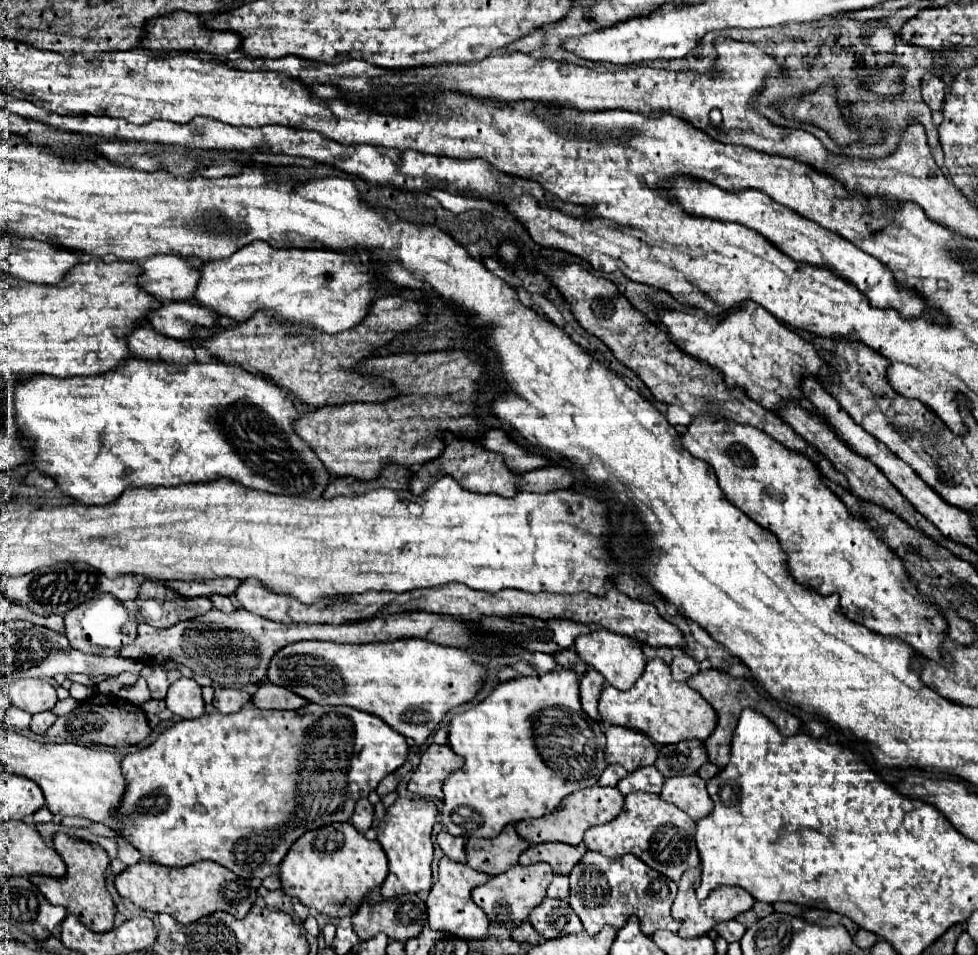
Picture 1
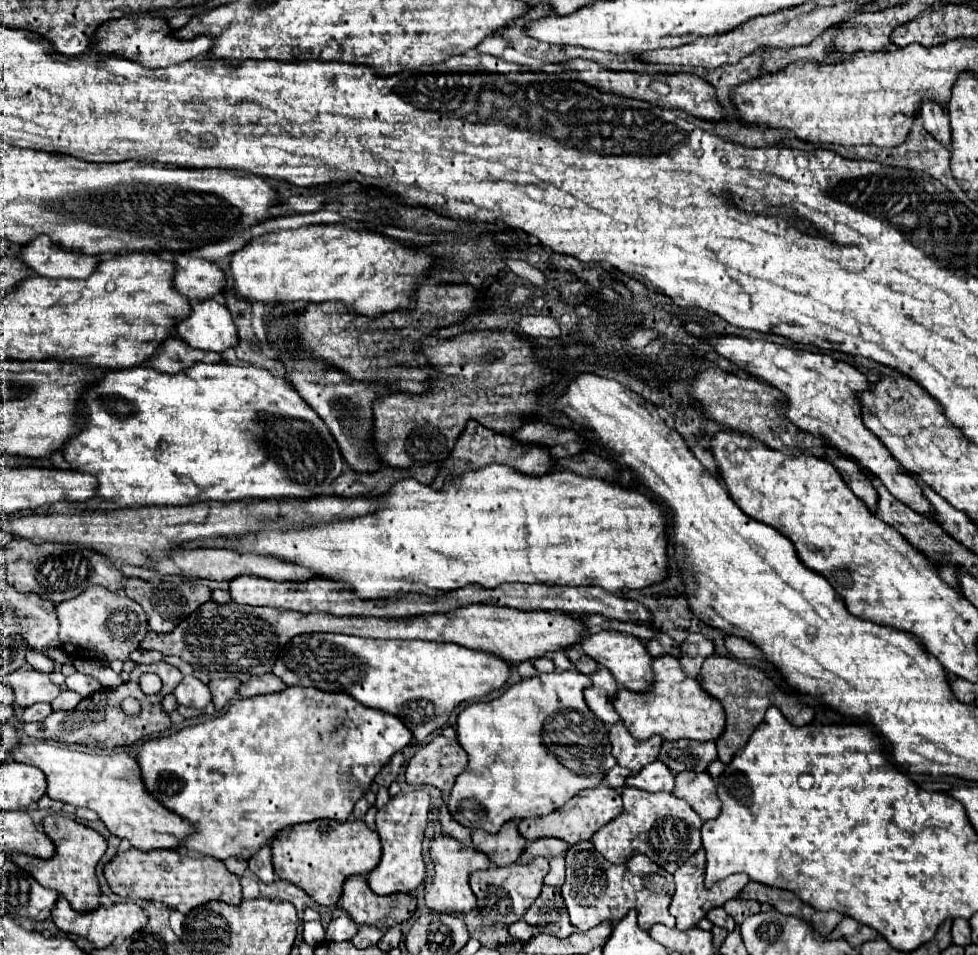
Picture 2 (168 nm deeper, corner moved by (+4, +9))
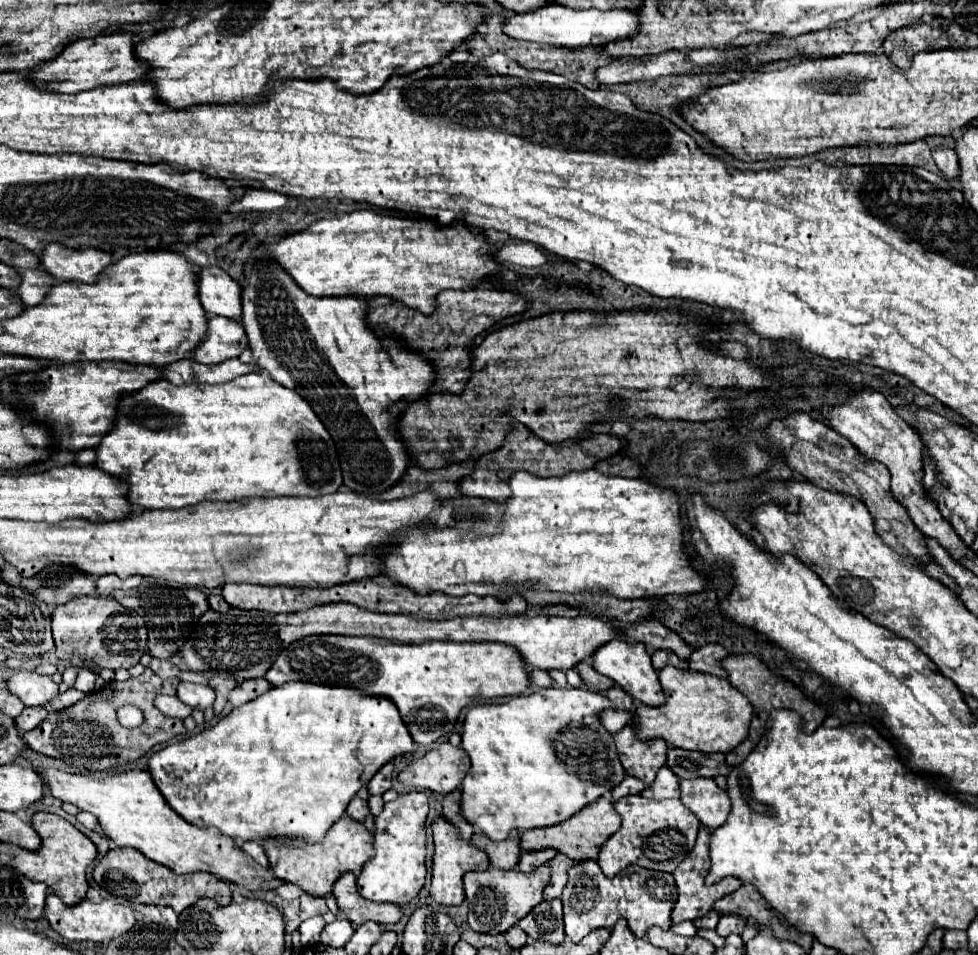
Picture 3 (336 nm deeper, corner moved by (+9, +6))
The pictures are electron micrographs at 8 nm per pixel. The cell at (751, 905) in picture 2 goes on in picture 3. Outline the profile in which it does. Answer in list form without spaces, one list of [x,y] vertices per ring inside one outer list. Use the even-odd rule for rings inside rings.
[[[720,916],[720,922],[716,926],[716,932],[720,936],[728,936],[728,934],[742,934],[742,930],[746,928],[744,918],[740,916]]]

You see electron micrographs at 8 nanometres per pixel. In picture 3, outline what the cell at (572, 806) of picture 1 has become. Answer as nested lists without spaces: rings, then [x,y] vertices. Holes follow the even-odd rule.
[[[600,798],[594,802],[594,806],[586,806],[582,814],[576,814],[574,818],[568,818],[566,822],[550,828],[538,828],[538,830],[526,830],[522,834],[522,850],[524,852],[536,852],[544,848],[554,848],[568,858],[582,862],[582,860],[598,860],[598,852],[602,844],[620,828],[620,816],[614,810],[614,804],[608,802],[606,798]]]

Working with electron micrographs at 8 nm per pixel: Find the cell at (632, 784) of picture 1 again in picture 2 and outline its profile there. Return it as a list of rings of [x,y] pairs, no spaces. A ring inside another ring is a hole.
[[[653,761],[645,765],[639,773],[629,775],[625,779],[627,787],[637,787],[645,791],[671,791],[673,787],[673,773],[661,761]]]

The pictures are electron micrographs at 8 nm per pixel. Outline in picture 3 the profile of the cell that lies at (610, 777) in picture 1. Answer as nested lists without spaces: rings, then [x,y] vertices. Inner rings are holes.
[[[626,776],[624,782],[620,782],[620,786],[612,790],[612,798],[614,798],[614,800],[620,800],[620,798],[624,798],[624,796],[628,796],[628,794],[640,794],[640,792],[644,790],[644,786],[646,786],[646,784],[644,784],[642,780],[638,780],[638,778],[634,778],[634,776]]]

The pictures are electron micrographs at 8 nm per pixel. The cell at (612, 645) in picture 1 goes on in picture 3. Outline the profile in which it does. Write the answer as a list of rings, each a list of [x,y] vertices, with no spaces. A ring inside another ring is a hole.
[[[610,640],[608,644],[600,646],[594,656],[594,668],[612,678],[616,682],[616,686],[620,686],[622,690],[626,690],[636,702],[644,704],[644,706],[662,706],[666,702],[666,696],[664,696],[664,690],[660,686],[660,680],[658,680],[658,672],[654,670],[652,662],[650,662],[650,654],[646,650],[644,644],[640,642],[626,642],[626,640]]]

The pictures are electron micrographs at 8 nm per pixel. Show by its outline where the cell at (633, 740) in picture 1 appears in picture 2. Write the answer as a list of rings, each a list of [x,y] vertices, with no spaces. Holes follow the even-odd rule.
[[[619,721],[611,727],[609,731],[609,741],[611,741],[611,755],[615,757],[617,765],[631,769],[633,773],[639,771],[639,767],[645,767],[647,763],[657,759],[659,747],[661,747],[661,737],[649,737],[645,741],[635,739],[625,725]]]

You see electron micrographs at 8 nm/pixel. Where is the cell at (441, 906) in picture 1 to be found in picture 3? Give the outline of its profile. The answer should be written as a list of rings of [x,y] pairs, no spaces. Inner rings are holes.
[[[438,816],[432,822],[432,830],[434,830],[434,872],[432,872],[432,886],[430,886],[430,894],[438,904],[444,906],[458,906],[464,900],[464,888],[462,888],[462,876],[470,870],[486,870],[490,866],[488,856],[484,850],[472,846],[470,842],[460,838],[460,832],[444,818]]]

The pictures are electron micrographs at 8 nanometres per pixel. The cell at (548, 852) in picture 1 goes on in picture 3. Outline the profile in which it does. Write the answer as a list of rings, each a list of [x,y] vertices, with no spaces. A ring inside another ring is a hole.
[[[538,850],[538,852],[524,852],[518,862],[520,872],[532,872],[538,866],[548,864],[558,852],[556,850]]]

